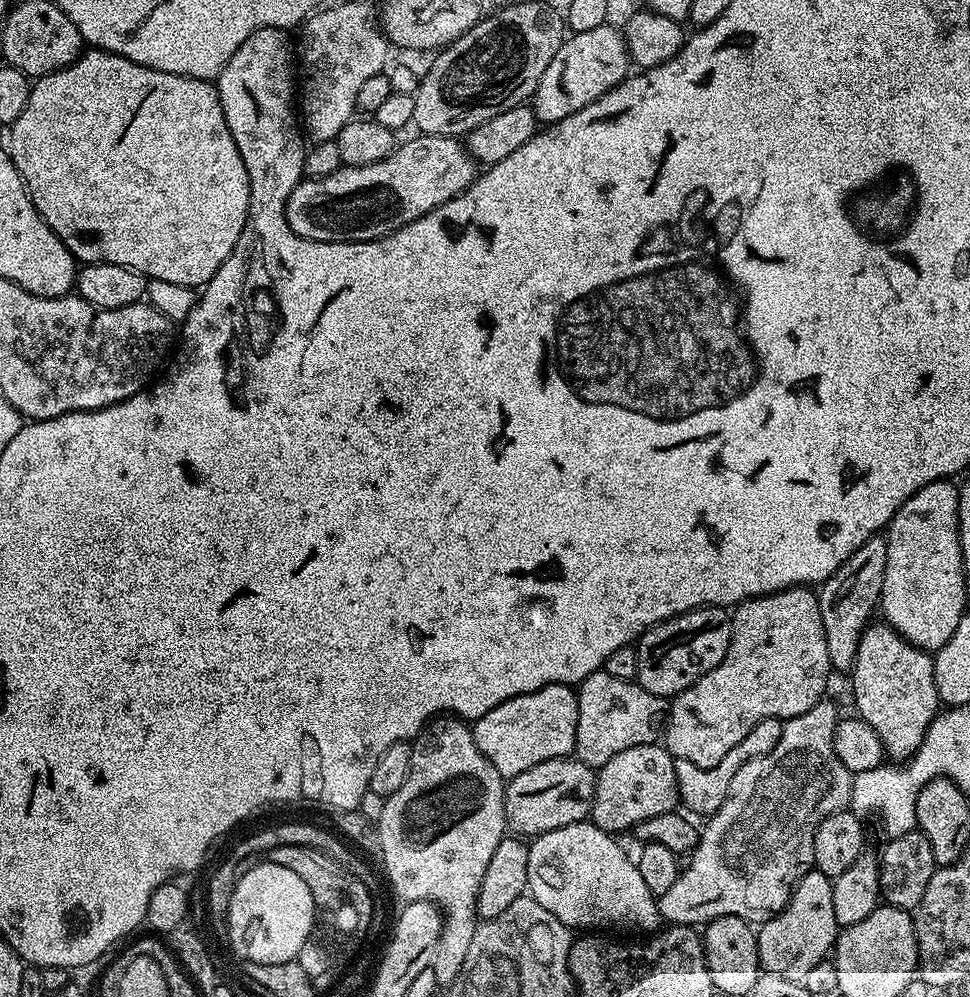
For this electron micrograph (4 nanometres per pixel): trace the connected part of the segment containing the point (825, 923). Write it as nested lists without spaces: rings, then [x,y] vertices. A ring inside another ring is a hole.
[[[815,870],[807,872],[792,891],[790,902],[774,918],[763,921],[756,933],[760,967],[765,972],[782,974],[791,980],[803,981],[824,960],[824,955],[833,951],[838,935],[838,927],[834,918],[833,895],[831,893],[833,881],[826,874]]]

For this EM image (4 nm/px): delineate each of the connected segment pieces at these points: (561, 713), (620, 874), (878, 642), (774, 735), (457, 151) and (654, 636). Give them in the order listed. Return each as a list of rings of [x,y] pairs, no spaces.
[[[551,684],[539,688],[536,692],[522,694],[494,706],[485,716],[471,725],[472,737],[476,739],[478,750],[498,770],[498,774],[511,778],[522,774],[522,770],[530,770],[530,766],[538,766],[547,760],[568,758],[576,751],[576,731],[578,730],[578,698],[577,689],[567,684]]]
[[[592,821],[571,823],[535,837],[524,859],[527,862],[526,886],[540,905],[550,910],[570,930],[602,930],[604,926],[634,926],[645,932],[655,931],[661,923],[659,901],[642,879],[635,861],[615,841],[611,833],[602,831]]]
[[[883,622],[869,623],[858,642],[858,654],[850,673],[852,692],[856,695],[855,711],[861,720],[874,726],[885,753],[893,761],[904,762],[915,754],[927,728],[941,711],[932,661],[929,653],[915,648]]]
[[[766,718],[762,722],[758,722],[758,726],[754,726],[754,730],[750,730],[750,734],[746,734],[746,738],[742,738],[742,742],[738,742],[738,746],[732,747],[726,754],[726,758],[722,758],[722,762],[718,762],[718,766],[703,768],[694,766],[694,762],[674,759],[679,803],[689,813],[697,812],[701,818],[713,816],[722,806],[722,802],[726,802],[730,782],[734,782],[734,774],[738,774],[738,770],[746,762],[750,762],[762,754],[770,754],[770,750],[774,750],[774,746],[778,746],[778,738],[782,738],[783,729],[784,721],[778,718]]]
[[[423,134],[413,137],[413,140],[405,144],[403,141],[393,148],[386,158],[370,162],[370,166],[341,166],[334,174],[326,174],[326,178],[301,179],[286,202],[286,219],[290,222],[290,230],[302,238],[318,242],[353,244],[359,240],[377,240],[434,212],[438,206],[450,202],[450,198],[462,194],[475,182],[478,165],[457,137]]]
[[[695,608],[656,624],[640,635],[634,645],[638,654],[636,683],[642,686],[642,690],[650,690],[650,694],[655,696],[676,697],[682,690],[698,682],[702,674],[710,674],[710,670],[714,670],[714,666],[726,658],[731,633],[732,612],[727,608]]]

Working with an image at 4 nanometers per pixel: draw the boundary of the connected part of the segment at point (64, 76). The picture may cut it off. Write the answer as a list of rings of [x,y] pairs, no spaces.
[[[89,47],[70,66],[51,72],[49,76],[39,77],[32,84],[26,110],[22,110],[22,115],[10,125],[9,132],[12,133],[8,136],[6,151],[12,157],[18,174],[24,179],[24,187],[28,189],[28,196],[34,202],[38,214],[48,223],[50,230],[58,234],[58,238],[72,251],[77,261],[84,264],[126,266],[140,272],[149,281],[161,280],[174,286],[200,290],[210,282],[210,278],[214,278],[222,262],[230,258],[248,221],[252,183],[242,162],[242,154],[238,154],[238,146],[230,134],[230,126],[226,126],[220,93],[216,91],[215,83],[207,79],[166,74],[162,70],[138,66],[138,62],[130,62],[113,52]]]

